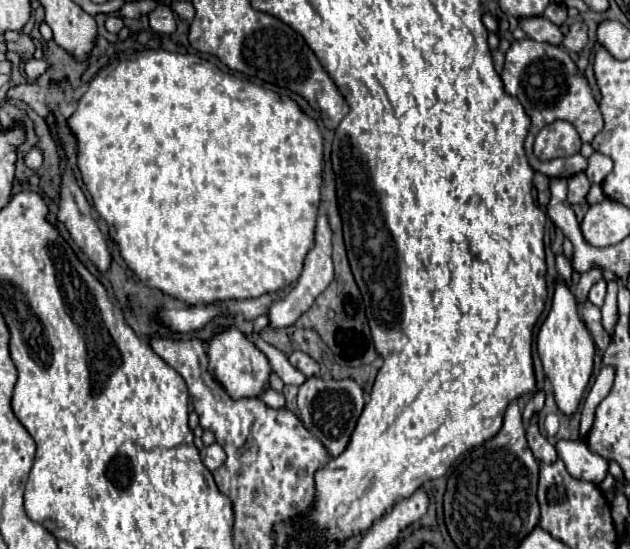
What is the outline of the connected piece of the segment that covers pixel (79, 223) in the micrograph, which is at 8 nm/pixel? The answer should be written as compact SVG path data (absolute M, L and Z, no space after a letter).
M63 173L61 181L61 205L57 211L57 221L61 221L77 247L91 259L91 263L105 273L111 265L111 255L107 251L105 237L91 213L81 187L73 175Z

